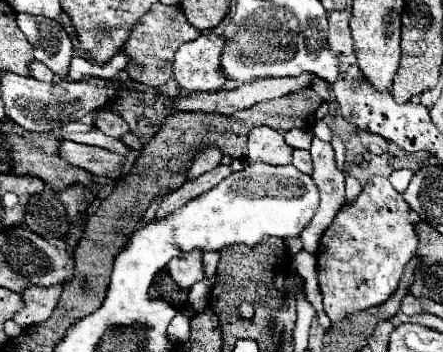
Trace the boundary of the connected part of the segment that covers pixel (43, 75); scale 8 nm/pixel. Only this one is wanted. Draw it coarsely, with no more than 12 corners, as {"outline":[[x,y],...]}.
{"outline":[[32,63],[30,71],[32,77],[38,81],[50,81],[54,79],[46,65]]}

